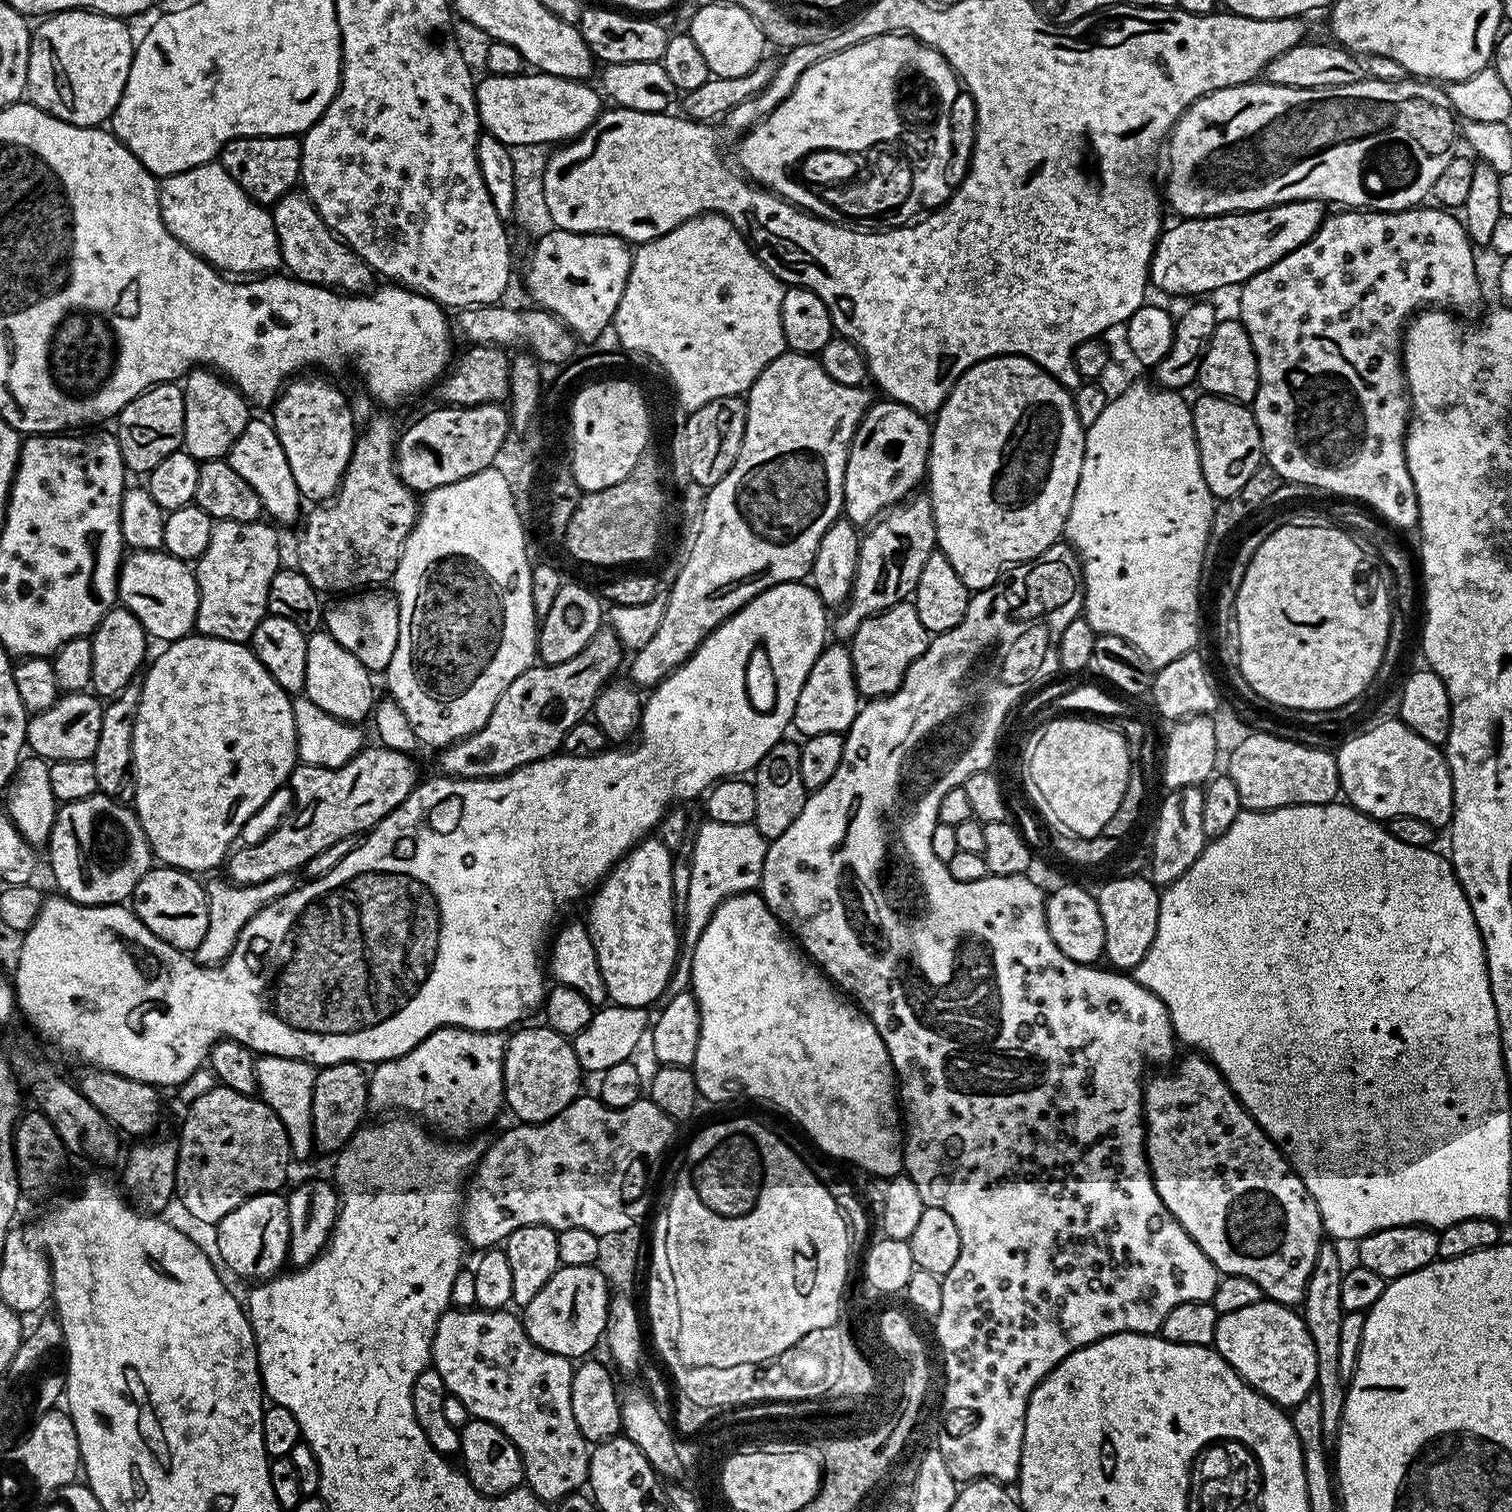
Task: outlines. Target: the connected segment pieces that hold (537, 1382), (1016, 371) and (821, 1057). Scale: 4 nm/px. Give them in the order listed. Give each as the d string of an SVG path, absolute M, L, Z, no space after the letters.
M475 1306L455 1308L453 1307L441 1314L439 1322L436 1323L436 1333L432 1339L431 1367L436 1369L436 1373L442 1378L442 1382L448 1388L449 1393L457 1396L462 1402L462 1406L466 1406L469 1417L485 1420L494 1426L498 1426L512 1439L514 1446L524 1459L524 1479L527 1487L531 1488L538 1499L545 1502L559 1502L567 1498L567 1496L579 1493L585 1487L588 1479L590 1444L589 1441L585 1440L582 1430L578 1430L578 1422L574 1422L574 1409L570 1407L570 1382L572 1381L573 1361L569 1357L559 1356L539 1348L526 1334L523 1319L517 1313L515 1316L512 1310L489 1310Z
M992 356L988 360L970 366L958 378L958 382L944 399L944 405L935 413L932 424L932 445L928 451L928 471L926 473L926 495L932 502L934 526L936 527L936 547L944 553L950 566L954 566L954 574L962 578L969 590L991 588L997 582L1000 571L1007 564L1020 564L1023 560L1043 557L1045 550L1057 543L1064 536L1064 527L1070 514L1070 506L1074 502L1074 490L1078 490L1078 478L1082 474L1082 458L1084 457L1084 433L1086 429L1078 422L1078 414L1074 410L1072 392L1059 384L1052 377L1051 371L1037 366L1024 356Z
M743 892L732 897L730 907L732 907L732 924L719 924L719 922L708 924L706 930L702 930L698 941L700 952L692 956L690 991L695 996L700 1011L700 1037L694 1071L697 1081L708 1080L708 1088L706 1084L702 1092L703 1099L705 1101L720 1100L724 1092L736 1092L741 1088L746 1095L753 1096L756 1100L769 1100L774 1107L781 1108L790 1119L797 1120L804 1127L805 1134L822 1151L829 1152L840 1160L849 1160L850 1163L857 1164L858 1167L865 1168L876 1176L891 1178L901 1175L904 1166L904 1136L902 1135L902 1112L898 1107L898 1081L878 1030L855 1003L849 1002L837 991L832 981L815 964L805 959L801 949L793 943L789 933L785 931L774 913L768 909L763 896L756 892Z

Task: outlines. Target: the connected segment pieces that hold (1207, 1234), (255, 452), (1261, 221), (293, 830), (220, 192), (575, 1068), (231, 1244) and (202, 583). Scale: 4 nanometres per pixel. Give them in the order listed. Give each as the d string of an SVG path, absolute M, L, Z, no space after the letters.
M1188 1054L1180 1065L1177 1063L1165 1076L1156 1076L1152 1081L1143 1085L1144 1114L1142 1123L1144 1125L1144 1151L1148 1153L1148 1169L1152 1171L1152 1181L1158 1190L1158 1198L1174 1214L1174 1218L1194 1238L1194 1242L1214 1262L1214 1266L1220 1269L1221 1273L1229 1276L1241 1276L1250 1278L1250 1282L1258 1282L1261 1293L1267 1299L1275 1300L1277 1304L1289 1306L1300 1306L1304 1302L1304 1291L1310 1282L1310 1274L1314 1274L1314 1262L1318 1258L1318 1250L1325 1239L1324 1223L1320 1217L1318 1206L1306 1190L1302 1178L1288 1162L1288 1157L1276 1147L1276 1143L1260 1129L1258 1122L1247 1110L1240 1105L1240 1099L1232 1093L1232 1088L1225 1082L1224 1075L1219 1072L1213 1064L1199 1054Z
M249 419L246 430L242 430L238 442L234 442L226 459L230 466L234 466L234 470L238 470L240 477L246 478L246 482L250 482L254 490L258 490L258 498L262 502L264 512L272 515L271 519L277 525L292 524L296 519L297 523L301 519L300 491L294 482L294 474L290 474L290 462L286 462L286 450L282 450L282 442L278 442L278 434L267 419Z
M1295 200L1294 202L1286 202L1278 206L1270 206L1262 210L1254 210L1253 212L1228 212L1224 216L1190 216L1187 218L1177 219L1173 228L1165 227L1161 231L1159 240L1156 241L1156 249L1152 255L1152 265L1148 271L1150 284L1153 289L1157 288L1160 292L1169 292L1172 296L1192 296L1188 298L1196 298L1199 292L1216 292L1219 288L1232 288L1242 286L1254 274L1258 274L1262 270L1266 270L1270 266L1274 266L1274 262L1278 262L1282 258L1286 258L1286 254L1290 254L1294 250L1298 250L1298 246L1302 246L1310 238L1314 238L1314 234L1322 226L1326 215L1325 205L1319 200Z
M383 746L375 747L365 747L340 768L323 768L303 762L297 763L290 777L292 800L296 803L292 813L265 840L260 840L257 844L242 849L241 852L233 851L229 855L226 861L227 879L234 884L257 884L275 876L295 873L297 871L295 868L303 869L310 858L322 854L322 850L334 846L334 842L355 837L357 835L355 832L367 833L375 828L382 818L386 818L386 814L390 814L399 804L406 802L406 798L415 790L418 783L415 759L398 750Z
M218 162L199 164L185 172L176 172L173 176L163 177L159 181L160 189L160 217L165 226L182 242L190 251L195 252L201 260L208 261L213 269L225 274L236 274L244 278L253 274L272 274L281 267L280 247L278 246L278 234L274 230L272 213L257 200L251 200L230 178L230 174Z
M547 1026L524 1027L517 1027L504 1046L504 1103L517 1121L541 1124L562 1114L581 1095L582 1069L569 1037Z
M259 1192L257 1196L251 1196L246 1202L242 1202L226 1218L222 1218L215 1225L216 1252L220 1255L219 1263L229 1268L236 1276L251 1282L263 1282L275 1277L281 1271L280 1263L285 1263L288 1254L288 1243L290 1242L290 1222L288 1221L288 1201L280 1192Z
M230 522L213 523L210 546L195 561L198 586L198 618L195 631L201 636L213 636L243 644L251 641L258 622L269 615L268 595L274 574L280 571L280 540L271 523Z

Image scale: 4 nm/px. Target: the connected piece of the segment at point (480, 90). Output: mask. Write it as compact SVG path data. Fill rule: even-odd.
M535 70L529 71L527 74L521 74L518 76L493 76L491 74L485 75L484 81L479 81L476 84L476 105L478 106L478 114L480 115L480 122L483 131L487 135L498 138L498 142L507 144L513 149L519 150L523 144L552 144L551 146L559 145L561 142L572 142L577 138L575 136L584 136L588 131L588 127L599 118L602 111L602 105L600 105L600 100L602 101L602 96L595 87L591 88L591 83L583 82L581 80L567 80L561 76L551 76L545 72L537 72Z

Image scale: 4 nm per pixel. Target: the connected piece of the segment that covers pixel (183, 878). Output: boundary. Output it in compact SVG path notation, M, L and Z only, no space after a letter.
M153 866L138 882L130 897L130 907L137 918L162 942L188 954L196 949L206 935L208 925L208 894L197 877L179 868Z

